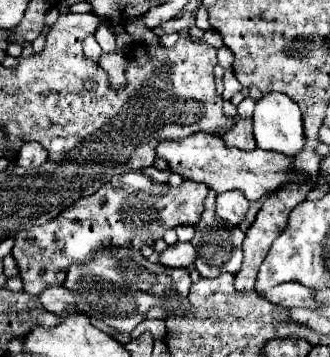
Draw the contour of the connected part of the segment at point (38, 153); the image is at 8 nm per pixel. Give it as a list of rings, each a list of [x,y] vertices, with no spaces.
[[[26,142],[26,146],[22,146],[16,156],[16,162],[24,168],[38,168],[46,160],[48,160],[48,152],[38,142]]]

